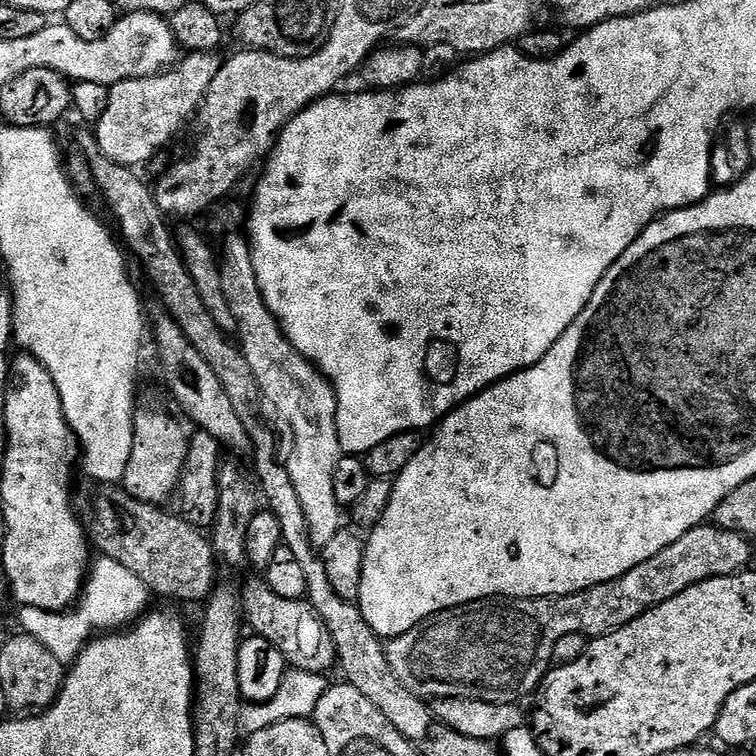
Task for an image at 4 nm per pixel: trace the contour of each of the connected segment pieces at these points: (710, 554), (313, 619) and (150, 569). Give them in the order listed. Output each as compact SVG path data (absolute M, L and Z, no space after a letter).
M705 522L698 525L697 528L691 528L686 534L682 534L682 538L678 538L678 542L674 542L670 546L666 546L666 550L654 554L654 558L646 558L646 562L634 566L634 570L630 570L610 582L602 582L598 586L590 586L581 592L575 592L569 596L537 596L535 598L527 596L494 596L486 600L471 600L469 604L459 604L456 608L440 612L437 616L432 616L429 620L422 621L418 626L414 626L414 630L406 630L406 634L396 636L393 640L387 641L386 647L390 670L396 675L398 682L402 682L402 686L406 686L406 690L410 690L416 696L424 697L425 701L428 702L441 700L442 698L470 698L471 700L494 702L495 704L514 704L523 701L523 696L530 695L529 697L531 697L539 689L540 683L544 680L544 675L553 667L552 655L554 654L554 646L565 634L582 634L589 638L595 638L604 636L608 632L617 632L622 626L634 622L634 618L646 614L646 610L650 610L654 606L658 606L662 602L682 594L682 590L686 590L698 582L745 571L751 565L748 563L752 560L752 544L753 541L749 537L737 532L731 532L725 528L718 528L715 523Z
M260 578L245 582L242 587L242 607L247 627L249 624L255 635L266 638L270 646L277 648L293 669L324 674L329 671L327 668L331 664L333 667L337 663L330 630L326 630L324 620L312 609L307 599L278 598L278 594L270 590L267 579Z
M104 486L92 500L92 509L86 516L86 531L91 545L97 548L100 556L118 562L118 566L126 566L130 574L139 578L149 593L169 596L172 600L207 601L217 587L216 568L218 561L216 551L212 548L211 539L203 531L197 530L179 514L171 516L167 507L159 504L147 504L124 491L120 486Z

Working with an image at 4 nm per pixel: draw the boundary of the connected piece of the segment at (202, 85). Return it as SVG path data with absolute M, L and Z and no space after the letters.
M189 52L179 63L158 76L134 78L111 85L106 110L102 110L102 118L94 125L94 135L102 154L106 154L110 162L118 162L133 170L139 169L139 164L154 159L179 134L180 127L197 115L205 94L210 90L210 84L218 75L222 63L221 57L218 57L216 52Z

